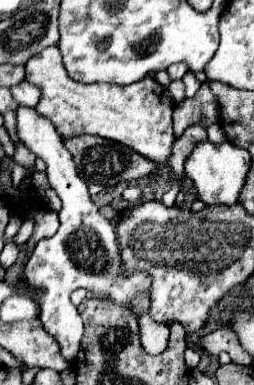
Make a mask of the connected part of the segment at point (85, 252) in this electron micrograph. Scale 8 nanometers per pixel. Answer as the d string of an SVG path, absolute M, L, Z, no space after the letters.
M20 106L18 136L38 158L46 162L48 182L62 200L60 228L52 238L42 240L36 246L32 258L28 260L24 268L24 276L38 296L40 322L44 330L48 330L48 334L56 338L56 342L60 344L62 356L68 362L72 362L76 354L80 352L80 338L82 338L82 318L78 316L76 306L72 306L70 302L72 288L86 288L94 296L110 300L112 304L130 310L134 318L140 318L142 310L134 306L134 300L150 292L152 278L146 272L130 272L130 274L124 272L114 224L98 212L96 204L92 202L88 194L86 182L76 172L72 154L68 154L56 130L52 130L52 122L36 114L36 110Z

